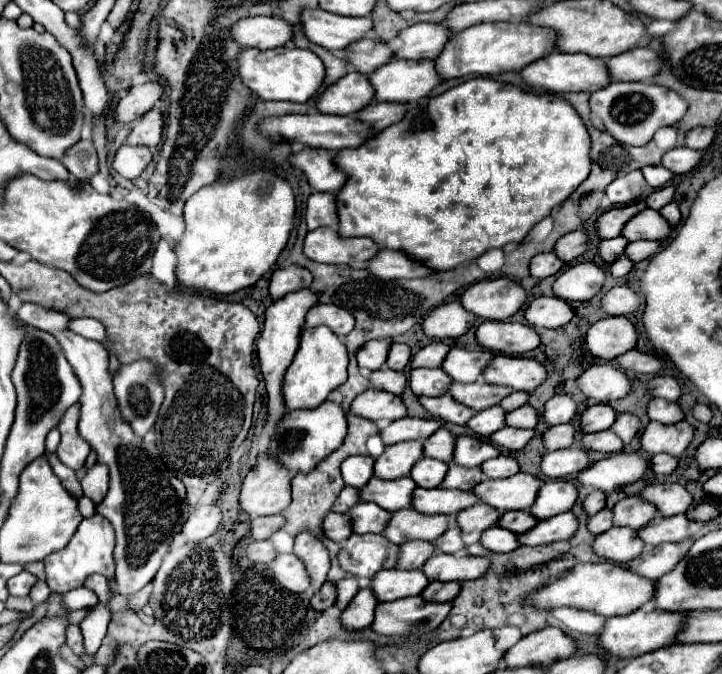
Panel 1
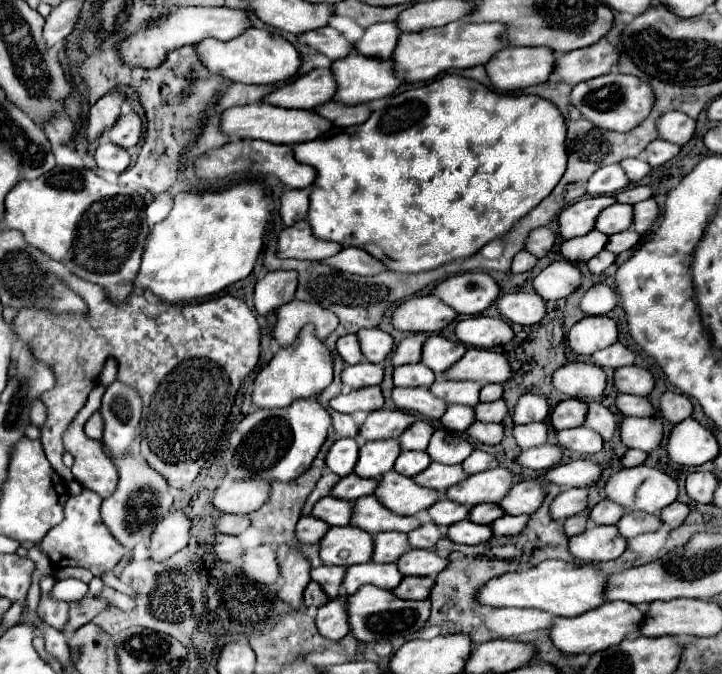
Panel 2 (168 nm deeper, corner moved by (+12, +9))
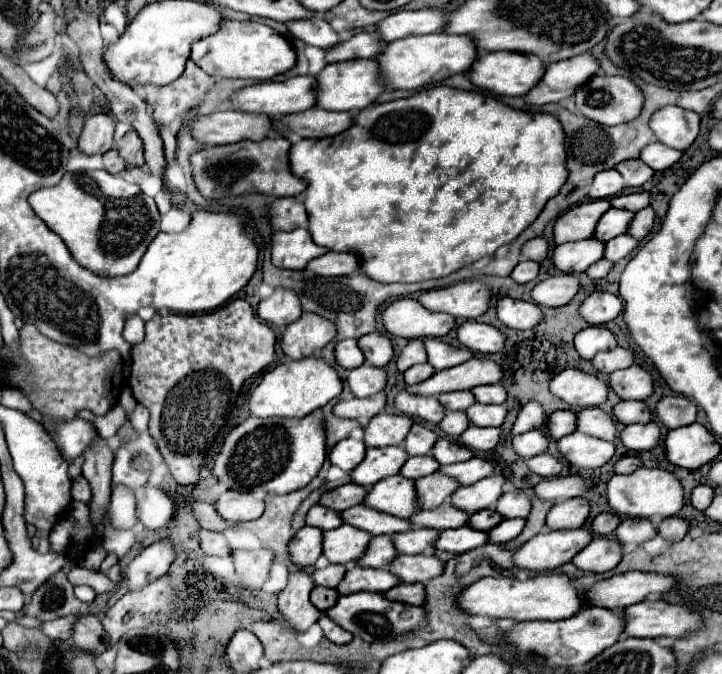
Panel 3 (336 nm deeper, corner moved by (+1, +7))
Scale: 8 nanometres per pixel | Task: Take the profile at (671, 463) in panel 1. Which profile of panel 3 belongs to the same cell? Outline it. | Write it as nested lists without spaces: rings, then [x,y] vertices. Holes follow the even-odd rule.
[[[625,456],[625,458],[621,458],[621,460],[617,460],[615,462],[615,472],[617,474],[631,474],[631,472],[635,472],[637,468],[641,466],[641,460],[637,458],[637,456]]]

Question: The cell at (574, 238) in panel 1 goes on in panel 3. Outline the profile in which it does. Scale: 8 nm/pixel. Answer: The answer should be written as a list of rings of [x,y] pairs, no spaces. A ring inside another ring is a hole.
[[[543,236],[533,238],[533,240],[529,240],[529,242],[525,242],[525,244],[523,244],[521,258],[541,262],[541,260],[545,260],[545,256],[547,256],[547,240],[545,240]]]

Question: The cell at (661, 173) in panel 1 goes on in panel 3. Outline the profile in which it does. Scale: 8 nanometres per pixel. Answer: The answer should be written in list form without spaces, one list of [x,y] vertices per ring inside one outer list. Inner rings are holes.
[[[637,158],[635,160],[627,160],[627,162],[619,162],[619,166],[615,166],[615,170],[619,174],[623,174],[623,180],[631,188],[637,188],[637,186],[645,184],[653,176],[653,170],[645,162],[639,162]]]

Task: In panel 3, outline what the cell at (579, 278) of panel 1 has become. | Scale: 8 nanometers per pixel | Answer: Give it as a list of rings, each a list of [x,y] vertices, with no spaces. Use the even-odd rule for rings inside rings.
[[[557,274],[537,284],[531,290],[531,300],[537,306],[559,308],[565,306],[577,294],[577,290],[579,290],[579,282],[573,274]]]

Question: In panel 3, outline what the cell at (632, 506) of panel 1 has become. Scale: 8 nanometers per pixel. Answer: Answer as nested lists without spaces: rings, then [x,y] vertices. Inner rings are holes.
[[[603,512],[593,520],[591,526],[597,536],[611,536],[615,532],[615,528],[619,526],[619,516],[611,514],[611,512]]]

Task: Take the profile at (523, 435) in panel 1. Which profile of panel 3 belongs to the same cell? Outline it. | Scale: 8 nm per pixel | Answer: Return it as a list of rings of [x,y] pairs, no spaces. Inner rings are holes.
[[[469,426],[461,434],[461,444],[471,448],[471,450],[493,450],[495,444],[499,442],[501,428],[479,428],[479,426]]]

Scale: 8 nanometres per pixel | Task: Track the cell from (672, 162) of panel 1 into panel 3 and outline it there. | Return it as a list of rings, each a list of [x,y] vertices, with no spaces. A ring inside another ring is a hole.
[[[653,142],[653,144],[647,144],[641,154],[639,154],[639,160],[643,160],[647,166],[651,166],[653,170],[665,170],[669,166],[673,166],[679,158],[681,158],[683,152],[679,150],[673,150],[669,146],[663,146],[659,142]]]

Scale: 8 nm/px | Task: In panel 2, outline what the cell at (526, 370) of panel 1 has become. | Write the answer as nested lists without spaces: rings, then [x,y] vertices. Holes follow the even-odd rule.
[[[468,348],[462,360],[444,372],[448,380],[478,380],[478,382],[506,382],[512,376],[510,362],[492,350]]]

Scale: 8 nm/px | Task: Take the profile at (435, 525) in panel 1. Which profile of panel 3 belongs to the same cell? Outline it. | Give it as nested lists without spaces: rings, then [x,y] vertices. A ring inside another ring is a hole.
[[[357,504],[353,508],[347,508],[341,512],[341,518],[345,524],[351,524],[359,530],[369,532],[371,536],[377,534],[395,534],[395,532],[405,532],[411,528],[407,520],[401,520],[397,516],[387,516],[383,512],[377,512],[373,508],[367,508],[363,504]]]

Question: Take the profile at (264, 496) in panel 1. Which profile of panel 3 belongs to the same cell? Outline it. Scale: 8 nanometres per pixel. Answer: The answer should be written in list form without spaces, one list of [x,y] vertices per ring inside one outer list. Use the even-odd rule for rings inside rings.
[[[227,490],[215,504],[215,510],[219,516],[229,522],[229,524],[239,524],[245,520],[255,520],[263,514],[265,502],[255,498],[249,492],[237,492],[237,490]]]

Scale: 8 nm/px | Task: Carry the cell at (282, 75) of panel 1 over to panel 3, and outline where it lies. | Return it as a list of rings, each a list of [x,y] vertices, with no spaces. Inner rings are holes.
[[[223,20],[219,30],[207,38],[201,38],[191,46],[191,60],[205,70],[211,76],[219,78],[245,78],[245,80],[271,80],[275,74],[283,74],[295,66],[295,50],[289,44],[289,40],[281,34],[277,34],[273,28],[261,24],[261,22],[239,22],[239,20]]]

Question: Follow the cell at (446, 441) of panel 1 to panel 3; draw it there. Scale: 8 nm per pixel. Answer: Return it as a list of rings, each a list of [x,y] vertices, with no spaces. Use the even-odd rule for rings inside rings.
[[[413,424],[407,438],[405,438],[405,450],[409,456],[423,456],[431,454],[433,444],[437,442],[437,434],[421,424]]]

